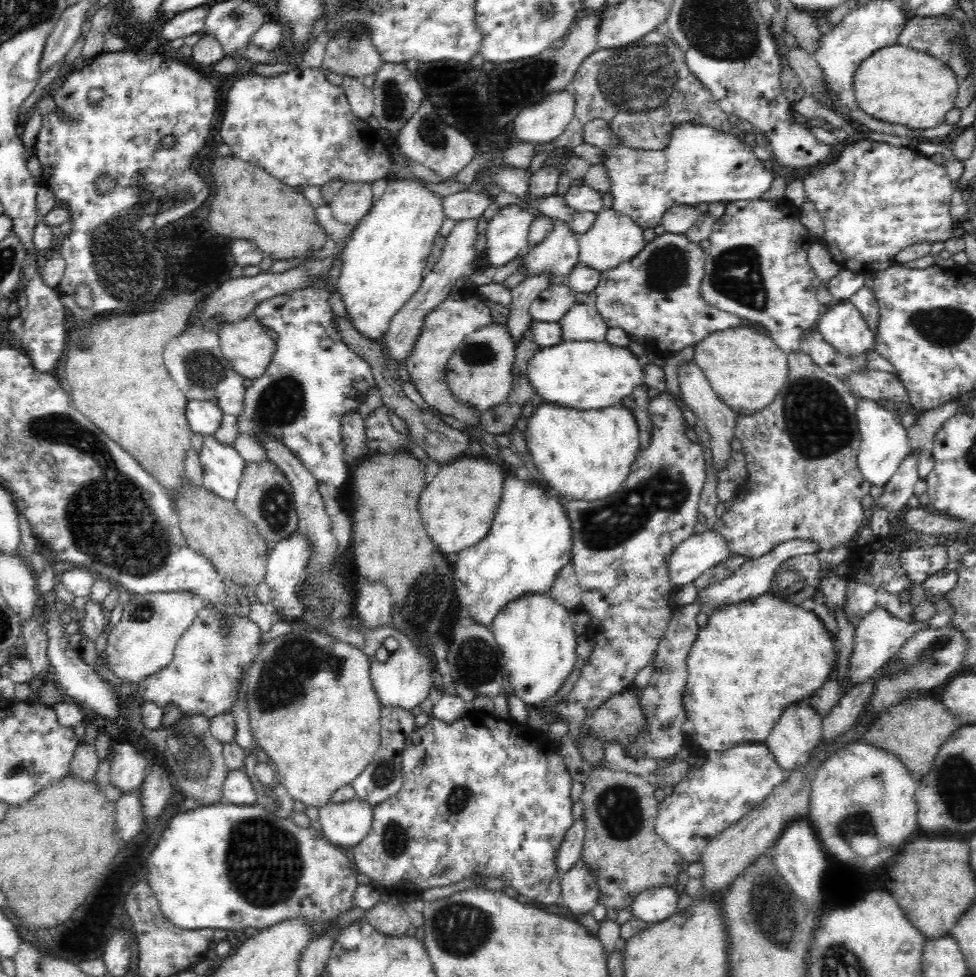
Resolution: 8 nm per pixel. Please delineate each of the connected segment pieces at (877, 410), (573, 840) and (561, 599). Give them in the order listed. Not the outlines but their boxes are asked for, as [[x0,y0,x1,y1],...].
[[855,397,909,486],[556,817,586,873],[549,561,581,611]]

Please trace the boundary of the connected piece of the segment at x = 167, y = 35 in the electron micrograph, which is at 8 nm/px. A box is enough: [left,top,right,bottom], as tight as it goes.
[162,6,210,43]

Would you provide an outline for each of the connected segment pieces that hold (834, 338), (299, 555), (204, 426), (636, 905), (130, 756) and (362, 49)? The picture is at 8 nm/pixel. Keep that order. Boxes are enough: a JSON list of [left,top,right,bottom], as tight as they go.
[[816,300,875,358],[265,533,312,623],[185,400,223,436],[630,887,679,923],[110,741,149,795],[322,21,383,81]]

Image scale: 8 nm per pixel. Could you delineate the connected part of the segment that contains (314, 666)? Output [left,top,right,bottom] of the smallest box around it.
[244,625,382,809]

